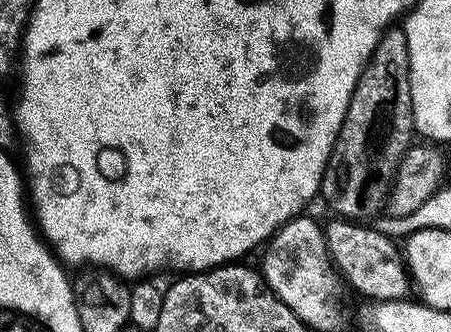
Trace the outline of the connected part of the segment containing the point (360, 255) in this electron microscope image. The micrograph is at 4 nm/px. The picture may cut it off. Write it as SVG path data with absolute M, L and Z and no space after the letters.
M339 220L335 232L329 232L328 250L336 271L367 300L404 300L411 292L411 277L402 249L377 228L363 228L362 223Z

